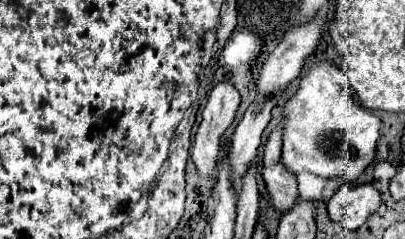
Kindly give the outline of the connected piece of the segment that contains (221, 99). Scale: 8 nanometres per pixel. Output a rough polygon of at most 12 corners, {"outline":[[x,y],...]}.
{"outline":[[214,85],[190,151],[202,177],[214,173],[220,137],[234,121],[240,93]]}

